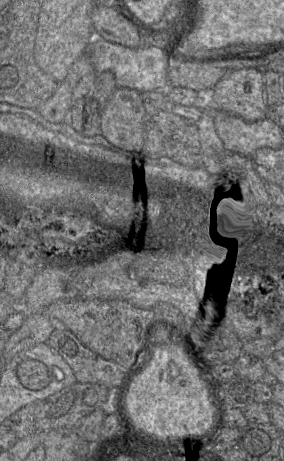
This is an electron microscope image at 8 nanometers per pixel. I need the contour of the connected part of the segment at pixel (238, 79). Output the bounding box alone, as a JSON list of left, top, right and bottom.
[213,68,266,122]

